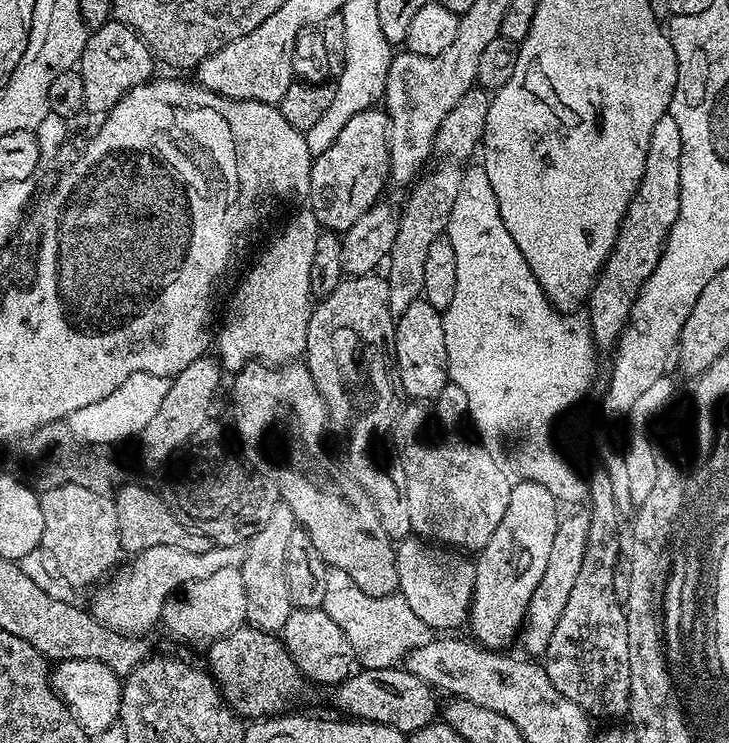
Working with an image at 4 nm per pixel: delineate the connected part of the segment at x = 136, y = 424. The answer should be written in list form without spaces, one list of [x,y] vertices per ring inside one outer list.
[[[130,374],[114,394],[106,394],[106,398],[98,402],[90,402],[90,406],[82,406],[82,410],[74,410],[66,418],[66,426],[70,434],[83,444],[102,444],[105,446],[117,446],[123,440],[128,440],[131,436],[139,437],[143,428],[158,411],[158,406],[165,399],[170,391],[169,377],[158,374]]]

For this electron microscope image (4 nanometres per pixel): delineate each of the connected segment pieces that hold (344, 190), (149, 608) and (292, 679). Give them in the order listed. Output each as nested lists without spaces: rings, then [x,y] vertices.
[[[383,107],[367,108],[362,114],[354,114],[346,126],[338,133],[338,138],[330,142],[327,150],[322,150],[320,156],[312,162],[310,174],[310,190],[307,203],[314,218],[319,222],[321,229],[343,234],[347,228],[354,226],[362,214],[370,211],[381,199],[384,192],[384,184],[389,183],[388,171],[390,170],[390,150],[388,149],[388,114]]]
[[[243,543],[221,544],[190,554],[190,550],[178,550],[178,546],[150,546],[148,550],[135,553],[129,564],[121,563],[95,589],[97,592],[90,605],[92,617],[123,636],[143,637],[148,634],[144,632],[161,623],[169,596],[186,584],[198,582],[198,578],[210,578],[210,574],[218,570],[239,568],[244,562],[244,549]]]
[[[241,626],[230,630],[225,636],[211,641],[207,645],[208,664],[207,671],[213,680],[219,685],[224,701],[232,708],[232,711],[241,718],[271,718],[287,713],[291,704],[296,704],[304,696],[304,691],[310,688],[309,681],[298,670],[294,658],[286,650],[283,639],[263,628]]]

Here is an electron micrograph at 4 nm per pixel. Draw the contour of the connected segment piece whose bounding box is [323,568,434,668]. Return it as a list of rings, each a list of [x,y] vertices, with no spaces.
[[[328,568],[327,571],[324,612],[330,614],[330,618],[334,618],[334,622],[338,622],[338,626],[342,626],[342,632],[346,634],[346,638],[350,638],[350,646],[354,650],[357,661],[363,667],[391,668],[399,665],[416,647],[425,646],[434,639],[433,629],[428,628],[426,622],[422,622],[422,618],[418,618],[418,614],[414,614],[414,610],[410,610],[410,602],[406,602],[404,596],[397,594],[374,598],[370,594],[366,594],[366,590],[358,590],[354,578],[350,578],[350,574],[346,574],[346,570]]]

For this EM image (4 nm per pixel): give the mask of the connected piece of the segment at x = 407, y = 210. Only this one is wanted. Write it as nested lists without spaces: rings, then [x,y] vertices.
[[[440,162],[437,168],[429,167],[408,190],[404,200],[404,209],[399,209],[398,234],[394,238],[394,246],[386,261],[386,279],[390,290],[390,310],[393,317],[401,316],[410,306],[410,302],[421,299],[424,295],[422,286],[422,269],[426,266],[426,254],[430,250],[430,242],[434,238],[445,235],[450,210],[454,210],[454,202],[458,198],[460,183],[464,177],[464,168],[456,162]]]

